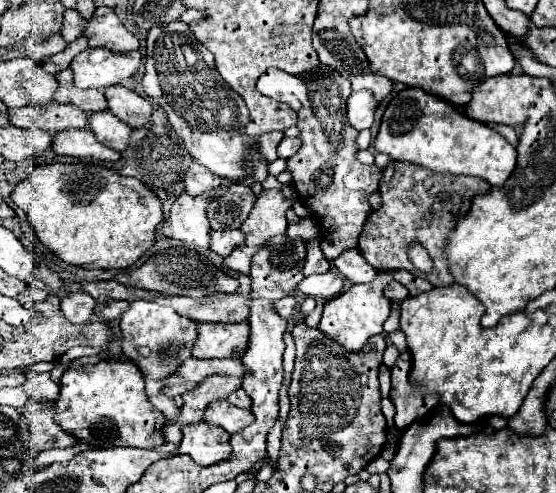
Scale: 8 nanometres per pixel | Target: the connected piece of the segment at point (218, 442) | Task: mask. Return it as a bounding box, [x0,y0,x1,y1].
[180,422,232,466]

